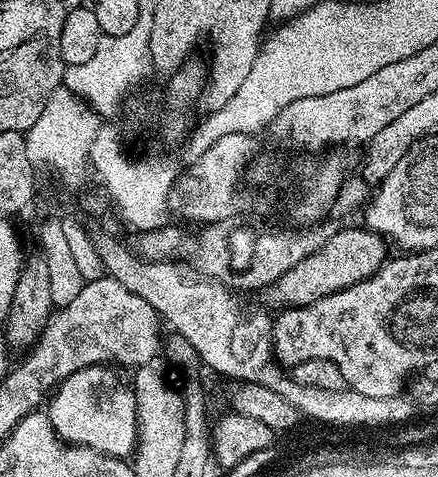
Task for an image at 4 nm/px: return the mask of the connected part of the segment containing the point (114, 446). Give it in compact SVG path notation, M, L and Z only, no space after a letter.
M90 365L58 382L49 416L55 434L68 445L84 445L106 457L127 459L134 454L139 436L132 386L107 365Z

